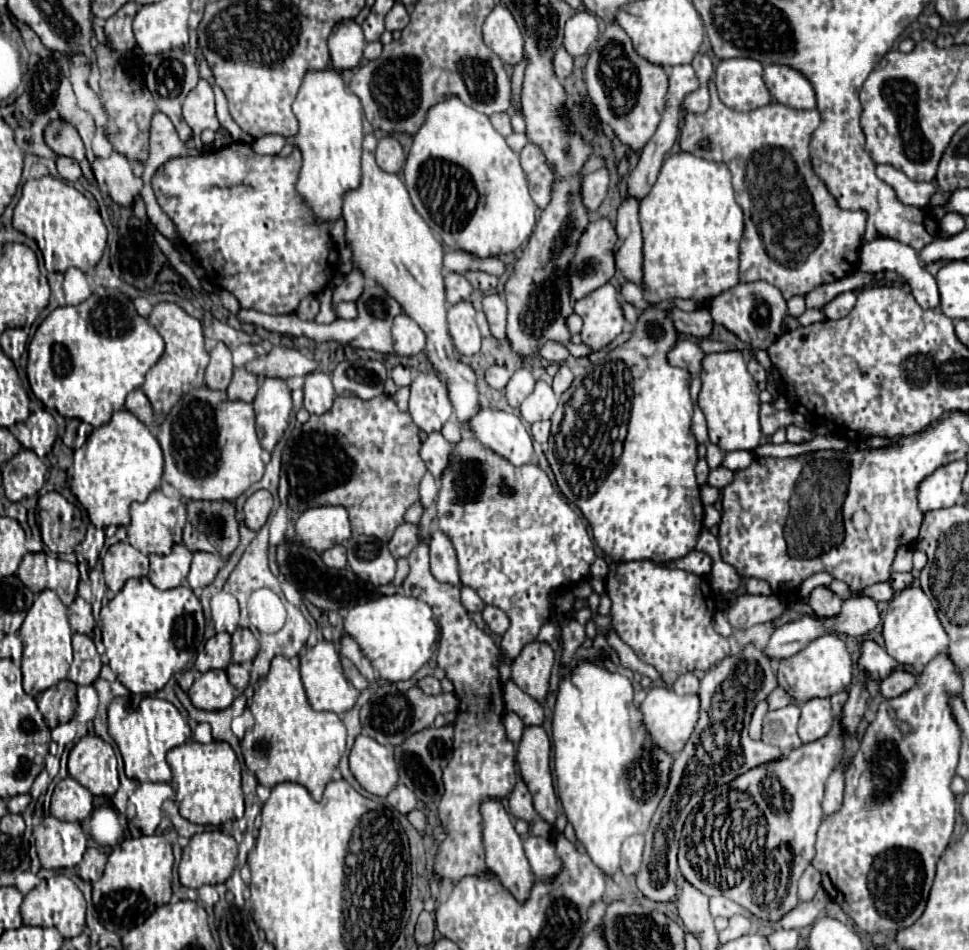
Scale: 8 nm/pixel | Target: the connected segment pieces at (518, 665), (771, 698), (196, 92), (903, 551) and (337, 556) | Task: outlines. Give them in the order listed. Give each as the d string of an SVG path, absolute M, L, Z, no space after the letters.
M529 642L511 662L511 680L535 700L545 702L553 662L555 654L547 642Z
M777 686L769 696L767 696L767 702L769 702L769 708L771 710L777 710L777 708L783 708L787 704L791 704L791 696L787 694L787 690L783 690L781 686Z
M199 78L199 84L187 94L183 102L183 118L191 126L193 134L201 134L205 128L213 132L225 132L215 116L215 98L209 80Z
M901 546L901 548L897 548L897 554L895 554L895 560L893 560L893 566L891 566L891 570L893 572L911 572L911 554L913 554L913 550L911 548L907 548L907 546Z
M339 544L339 546L331 546L327 548L323 554L321 554L323 562L331 568L345 568L347 566L347 558L345 558L345 548Z

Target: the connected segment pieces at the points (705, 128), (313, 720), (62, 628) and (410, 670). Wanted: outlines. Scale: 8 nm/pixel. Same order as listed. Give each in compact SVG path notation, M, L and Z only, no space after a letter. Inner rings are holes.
M713 80L709 82L709 94L711 94L711 106L707 112L685 114L681 134L679 134L679 144L683 152L695 154L707 160L725 162L733 174L735 198L745 214L745 230L743 230L741 250L739 250L739 280L741 282L765 280L777 286L783 292L785 300L789 300L795 294L805 296L821 284L835 282L855 272L867 214L839 210L829 190L811 170L809 142L811 142L811 132L815 132L815 128L819 126L819 112L817 110L799 112L777 102L761 106L757 110L737 112L727 108L719 100ZM701 140L707 140L709 144L701 148L699 146Z
M275 656L265 680L257 686L253 704L253 728L241 740L241 750L247 768L257 776L259 784L273 788L281 782L295 782L309 790L313 800L321 800L333 770L343 752L347 730L337 714L311 710L299 668L283 656Z
M43 590L41 594L37 594L19 632L23 638L21 659L23 690L29 696L37 696L39 692L65 680L67 670L73 661L71 638L73 630L69 624L68 607L59 600L59 596L53 590Z
M381 595L377 600L353 606L345 616L345 632L359 644L371 666L387 682L409 680L437 650L439 628L431 608L411 596Z

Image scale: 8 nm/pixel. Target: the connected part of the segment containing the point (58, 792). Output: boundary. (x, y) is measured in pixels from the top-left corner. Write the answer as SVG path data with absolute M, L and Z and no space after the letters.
M71 776L63 778L51 796L51 814L59 820L81 822L93 810L93 796Z

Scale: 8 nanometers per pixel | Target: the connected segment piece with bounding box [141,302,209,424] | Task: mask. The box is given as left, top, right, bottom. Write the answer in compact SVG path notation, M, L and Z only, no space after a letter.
M159 302L157 306L153 306L153 312L149 314L149 322L155 326L155 330L165 340L165 352L159 358L159 362L147 372L141 390L151 400L155 416L157 416L157 424L159 424L169 414L171 406L183 394L187 394L187 390L193 390L195 386L203 386L205 384L203 374L205 374L205 368L207 368L207 362L209 362L209 354L207 354L207 350L203 346L201 322L197 318L189 316L177 304Z

